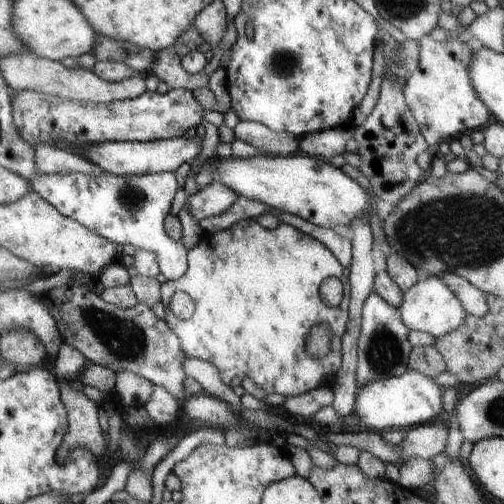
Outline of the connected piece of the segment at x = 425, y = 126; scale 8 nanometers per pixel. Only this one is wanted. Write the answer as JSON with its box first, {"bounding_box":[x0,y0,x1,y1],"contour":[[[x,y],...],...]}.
{"bounding_box":[402,35,489,151],"contour":[[[429,35],[417,41],[419,62],[402,84],[404,102],[413,114],[419,132],[431,151],[442,141],[449,142],[461,134],[482,129],[489,120],[489,110],[483,104],[467,76],[467,66],[473,58],[472,44],[454,38],[435,41]]]}

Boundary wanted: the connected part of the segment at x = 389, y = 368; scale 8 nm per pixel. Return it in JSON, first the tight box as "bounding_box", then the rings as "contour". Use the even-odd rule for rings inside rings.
{"bounding_box":[355,290,412,388],"contour":[[[374,290],[369,292],[369,296],[365,297],[361,308],[360,333],[357,337],[356,344],[356,367],[355,367],[355,386],[361,388],[365,382],[375,382],[375,380],[383,380],[383,378],[391,378],[407,371],[407,360],[409,358],[412,346],[407,340],[407,334],[410,329],[401,322],[399,318],[399,309],[389,306],[379,294]]]}

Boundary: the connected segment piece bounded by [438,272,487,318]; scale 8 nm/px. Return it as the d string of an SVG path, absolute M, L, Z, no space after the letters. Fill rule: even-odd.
M443 272L438 277L455 294L455 298L459 300L459 304L461 304L466 314L479 318L487 312L487 301L482 290L470 284L465 278L451 272Z

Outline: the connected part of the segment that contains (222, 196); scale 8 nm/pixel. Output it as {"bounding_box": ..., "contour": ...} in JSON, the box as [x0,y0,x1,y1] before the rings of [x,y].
{"bounding_box":[183,181,237,221],"contour":[[[211,181],[207,186],[187,196],[183,206],[196,221],[199,221],[225,212],[237,197],[235,192],[229,190],[227,186]]]}

